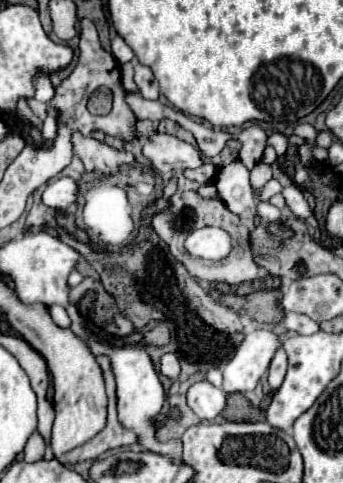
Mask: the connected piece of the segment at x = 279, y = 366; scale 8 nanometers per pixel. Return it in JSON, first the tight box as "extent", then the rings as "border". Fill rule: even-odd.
{"extent":[269,349,287,389],"border":[[[279,349],[269,365],[269,385],[271,389],[279,389],[283,383],[283,377],[287,373],[287,355],[283,349]]]}

